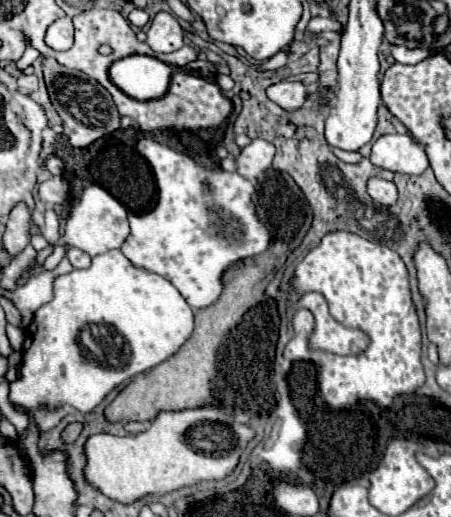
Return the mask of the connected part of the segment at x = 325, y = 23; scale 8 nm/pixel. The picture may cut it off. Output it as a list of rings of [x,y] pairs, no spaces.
[[[316,16],[311,19],[311,23],[307,25],[307,31],[316,34],[321,31],[337,31],[339,29],[339,23],[333,19],[333,17],[320,17]]]

